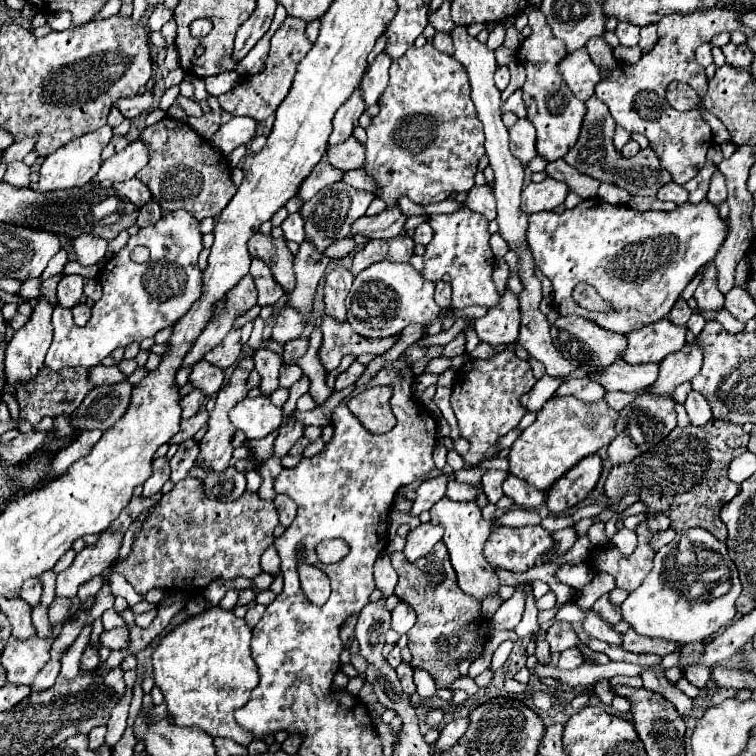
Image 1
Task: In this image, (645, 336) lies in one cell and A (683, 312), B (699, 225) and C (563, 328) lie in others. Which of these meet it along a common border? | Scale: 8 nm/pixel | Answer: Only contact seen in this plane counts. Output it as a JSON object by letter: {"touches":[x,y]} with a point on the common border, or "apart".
{"A":{"touches":[675,323]},"B":{"touches":[647,324]},"C":{"touches":[625,348]}}

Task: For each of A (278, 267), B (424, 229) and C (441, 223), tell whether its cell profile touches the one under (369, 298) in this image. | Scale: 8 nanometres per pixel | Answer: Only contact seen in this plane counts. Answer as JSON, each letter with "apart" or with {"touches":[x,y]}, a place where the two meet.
{"A":"apart","B":"apart","C":{"touches":[425,279]}}

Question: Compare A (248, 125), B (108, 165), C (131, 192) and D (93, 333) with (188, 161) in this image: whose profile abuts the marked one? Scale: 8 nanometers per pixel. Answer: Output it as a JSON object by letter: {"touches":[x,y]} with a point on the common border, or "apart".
{"A":{"touches":[216,149]},"B":{"touches":[147,153]},"C":{"touches":[145,185]},"D":{"touches":[185,211]}}

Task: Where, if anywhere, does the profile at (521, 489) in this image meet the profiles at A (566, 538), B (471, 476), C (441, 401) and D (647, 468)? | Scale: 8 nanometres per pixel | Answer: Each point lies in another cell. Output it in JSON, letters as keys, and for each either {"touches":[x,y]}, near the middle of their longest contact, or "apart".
{"A":"apart","B":"apart","C":"apart","D":"apart"}

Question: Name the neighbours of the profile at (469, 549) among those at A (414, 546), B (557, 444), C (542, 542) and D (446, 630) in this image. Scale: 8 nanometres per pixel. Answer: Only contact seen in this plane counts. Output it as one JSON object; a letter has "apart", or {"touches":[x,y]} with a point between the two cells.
{"A":{"touches":[440,526]},"B":"apart","C":{"touches":[484,547]},"D":{"touches":[456,574]}}

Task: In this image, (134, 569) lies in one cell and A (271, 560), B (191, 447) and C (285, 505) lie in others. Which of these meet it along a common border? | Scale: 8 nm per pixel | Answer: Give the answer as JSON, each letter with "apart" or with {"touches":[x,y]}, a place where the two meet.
{"A":{"touches":[261,556]},"B":{"touches":[181,479]},"C":{"touches":[277,511]}}

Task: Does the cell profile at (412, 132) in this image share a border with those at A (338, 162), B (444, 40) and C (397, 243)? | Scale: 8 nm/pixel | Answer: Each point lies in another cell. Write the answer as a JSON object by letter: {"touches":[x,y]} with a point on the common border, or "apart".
{"A":{"touches":[365,155]},"B":{"touches":[439,50]},"C":"apart"}

